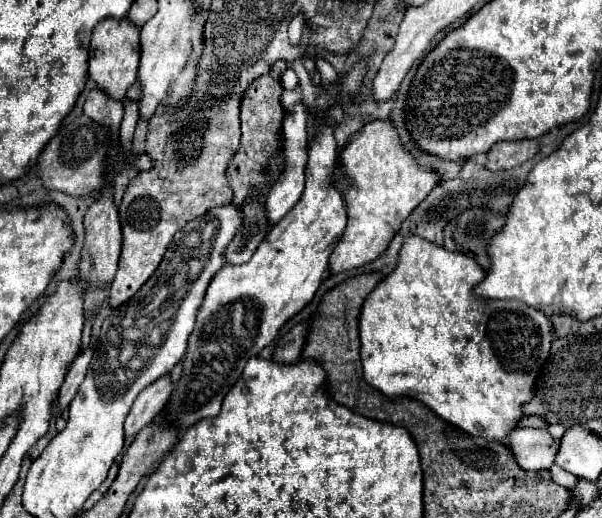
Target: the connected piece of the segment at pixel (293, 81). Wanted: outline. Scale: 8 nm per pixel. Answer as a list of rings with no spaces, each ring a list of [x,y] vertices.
[[[289,67],[283,75],[281,75],[281,85],[285,91],[297,91],[299,87],[299,77],[295,75],[295,71]]]

